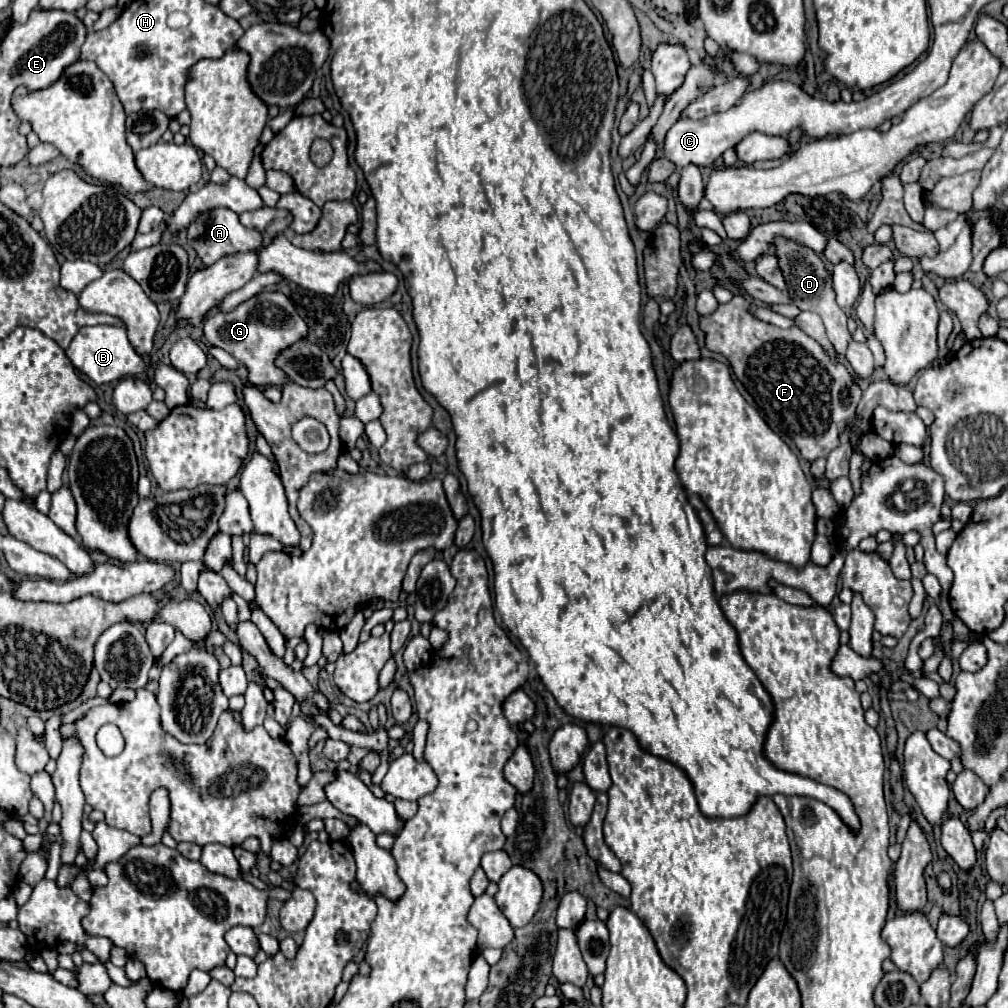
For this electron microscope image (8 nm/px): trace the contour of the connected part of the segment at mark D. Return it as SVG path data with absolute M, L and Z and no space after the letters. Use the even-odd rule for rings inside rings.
M777 239L775 247L777 247L777 257L779 257L779 267L783 271L783 277L785 277L787 285L789 285L789 289L787 289L789 297L793 299L793 303L801 311L813 311L823 319L823 325L827 329L829 341L833 343L833 347L839 353L839 357L845 357L847 345L851 343L853 337L851 337L851 333L847 329L845 311L835 303L835 293L831 289L831 273L825 267L825 261L813 249L801 247L801 245L785 241L785 239Z

